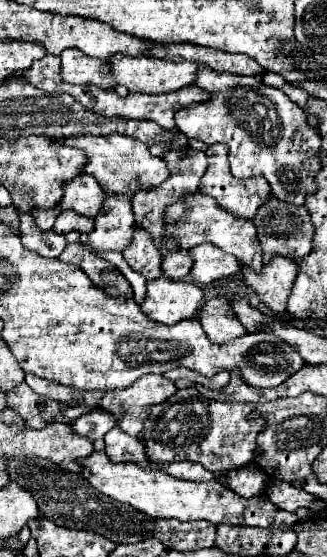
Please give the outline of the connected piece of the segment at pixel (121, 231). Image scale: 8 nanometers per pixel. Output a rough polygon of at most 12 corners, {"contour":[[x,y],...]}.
{"contour":[[110,197],[88,235],[98,251],[122,251],[134,233],[130,197]]}

